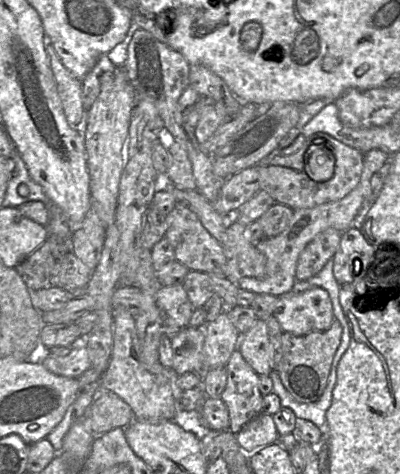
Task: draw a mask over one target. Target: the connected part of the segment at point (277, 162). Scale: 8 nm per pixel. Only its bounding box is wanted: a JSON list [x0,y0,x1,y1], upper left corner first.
[257,132,364,209]

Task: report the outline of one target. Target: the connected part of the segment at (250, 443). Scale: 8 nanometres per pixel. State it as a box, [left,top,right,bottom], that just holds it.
[236,412,278,454]

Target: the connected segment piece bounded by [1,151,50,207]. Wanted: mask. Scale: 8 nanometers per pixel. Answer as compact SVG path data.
M16 151L11 159L14 162L13 175L8 182L1 206L18 207L28 201L41 201L47 205L50 198L43 187L31 178L19 152Z

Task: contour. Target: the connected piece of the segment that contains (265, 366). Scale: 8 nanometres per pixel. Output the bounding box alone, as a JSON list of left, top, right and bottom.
[238,319,273,376]

